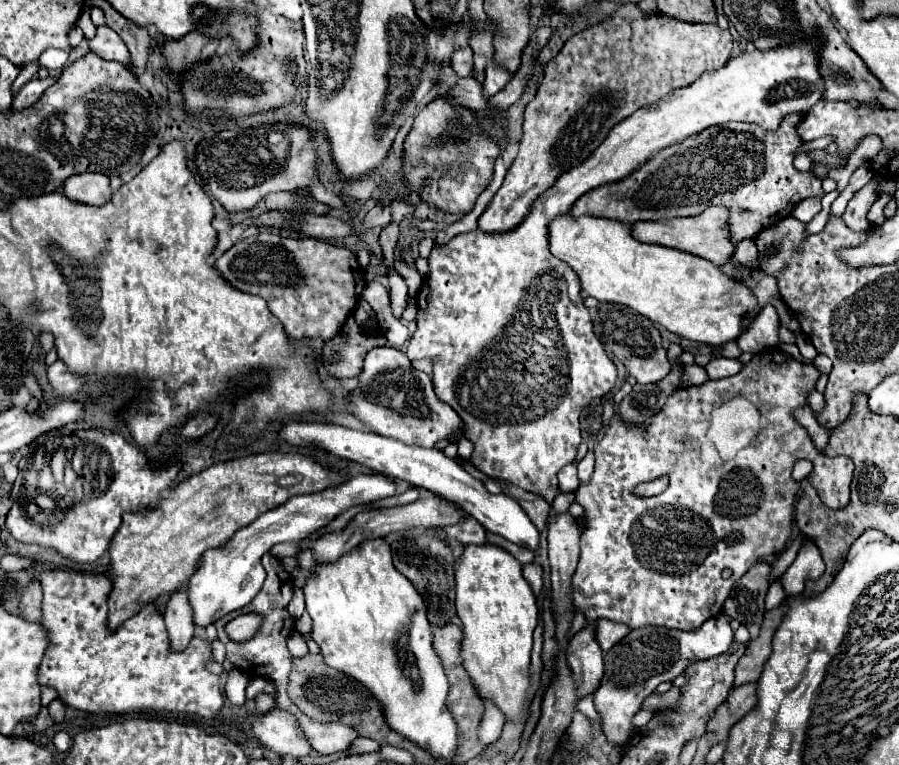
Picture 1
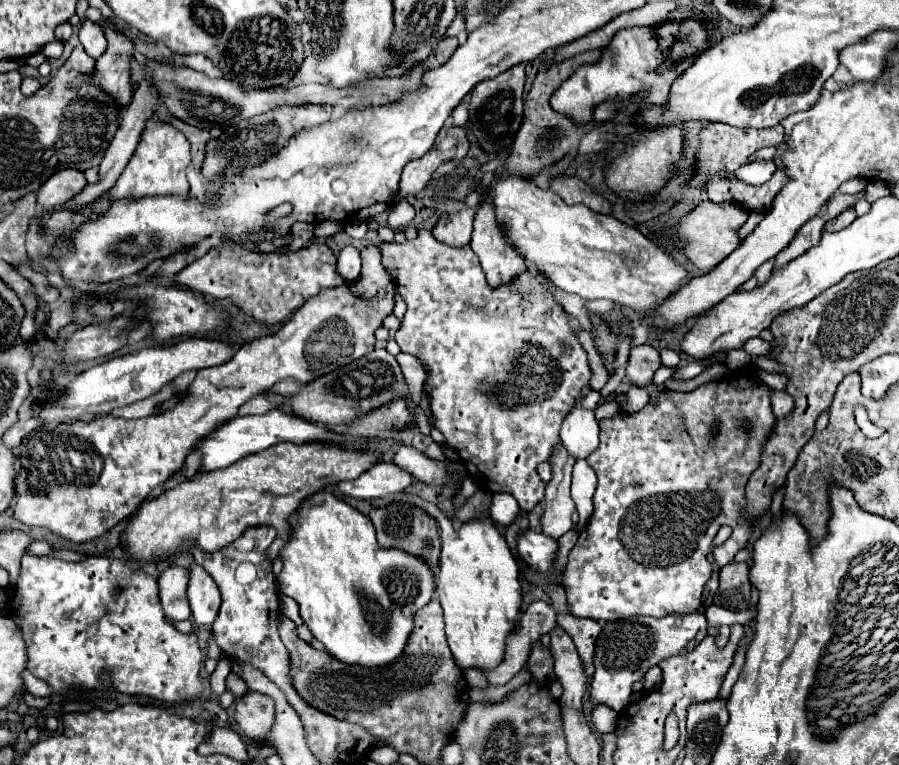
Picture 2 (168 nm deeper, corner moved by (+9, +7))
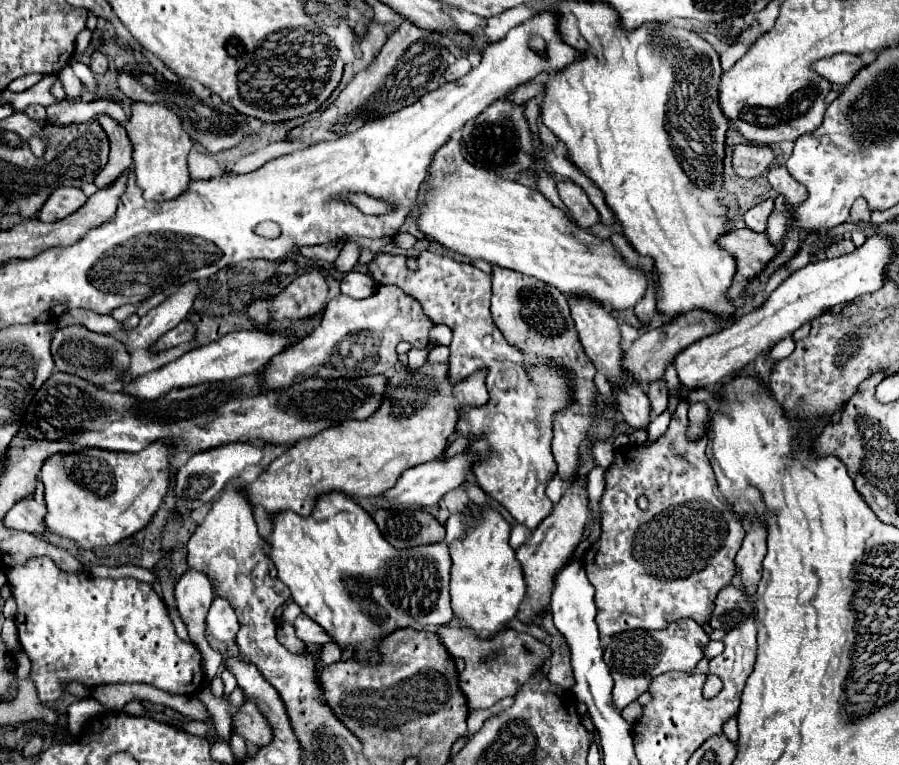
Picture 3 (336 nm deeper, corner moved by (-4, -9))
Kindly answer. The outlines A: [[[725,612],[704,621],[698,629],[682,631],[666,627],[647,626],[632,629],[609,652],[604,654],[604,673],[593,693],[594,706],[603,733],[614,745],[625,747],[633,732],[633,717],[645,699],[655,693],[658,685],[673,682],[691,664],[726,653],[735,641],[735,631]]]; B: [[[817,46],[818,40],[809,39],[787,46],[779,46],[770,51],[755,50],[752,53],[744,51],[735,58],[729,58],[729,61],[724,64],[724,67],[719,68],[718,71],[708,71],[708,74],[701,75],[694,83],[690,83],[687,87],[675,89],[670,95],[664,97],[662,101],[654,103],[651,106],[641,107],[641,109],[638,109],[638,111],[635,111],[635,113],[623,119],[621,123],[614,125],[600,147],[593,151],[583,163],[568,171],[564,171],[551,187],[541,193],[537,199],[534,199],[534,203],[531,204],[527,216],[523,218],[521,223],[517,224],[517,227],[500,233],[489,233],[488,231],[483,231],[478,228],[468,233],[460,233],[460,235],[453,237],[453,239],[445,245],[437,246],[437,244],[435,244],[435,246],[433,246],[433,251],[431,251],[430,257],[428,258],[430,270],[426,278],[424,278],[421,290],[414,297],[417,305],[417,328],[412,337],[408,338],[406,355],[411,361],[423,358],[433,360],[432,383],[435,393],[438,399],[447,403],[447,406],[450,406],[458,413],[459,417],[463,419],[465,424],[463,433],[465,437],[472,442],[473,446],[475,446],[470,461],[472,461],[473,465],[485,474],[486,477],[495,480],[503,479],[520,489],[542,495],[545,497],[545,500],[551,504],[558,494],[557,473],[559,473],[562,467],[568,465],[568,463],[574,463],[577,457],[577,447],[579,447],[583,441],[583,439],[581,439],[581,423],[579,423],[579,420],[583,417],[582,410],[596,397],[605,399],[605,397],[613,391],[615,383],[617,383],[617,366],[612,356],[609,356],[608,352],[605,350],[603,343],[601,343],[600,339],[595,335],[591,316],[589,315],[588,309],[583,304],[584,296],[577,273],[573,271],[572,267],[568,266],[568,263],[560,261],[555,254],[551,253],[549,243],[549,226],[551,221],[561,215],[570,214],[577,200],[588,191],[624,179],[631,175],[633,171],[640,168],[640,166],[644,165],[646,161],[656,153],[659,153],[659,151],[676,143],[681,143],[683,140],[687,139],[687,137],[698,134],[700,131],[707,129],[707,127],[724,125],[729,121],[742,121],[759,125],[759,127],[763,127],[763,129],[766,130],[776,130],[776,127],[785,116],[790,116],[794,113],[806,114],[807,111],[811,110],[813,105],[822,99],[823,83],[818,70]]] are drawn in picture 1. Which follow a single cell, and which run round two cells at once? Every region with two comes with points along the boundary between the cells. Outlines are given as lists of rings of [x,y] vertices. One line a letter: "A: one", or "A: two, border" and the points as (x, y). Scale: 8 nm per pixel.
A: one
B: one

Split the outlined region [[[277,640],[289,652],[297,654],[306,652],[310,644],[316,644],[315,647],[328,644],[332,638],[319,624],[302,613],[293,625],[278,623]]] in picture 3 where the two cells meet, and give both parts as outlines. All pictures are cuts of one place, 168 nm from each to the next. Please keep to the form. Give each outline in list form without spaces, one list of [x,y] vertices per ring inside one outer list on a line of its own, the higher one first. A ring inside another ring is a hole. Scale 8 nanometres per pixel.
[[[300,614],[292,626],[296,630],[297,637],[308,647],[311,647],[310,644],[316,644],[315,647],[318,647],[332,641],[331,636],[306,614]]]
[[[285,622],[278,623],[277,640],[291,653],[304,653],[308,649],[308,646],[297,637],[294,626]]]

